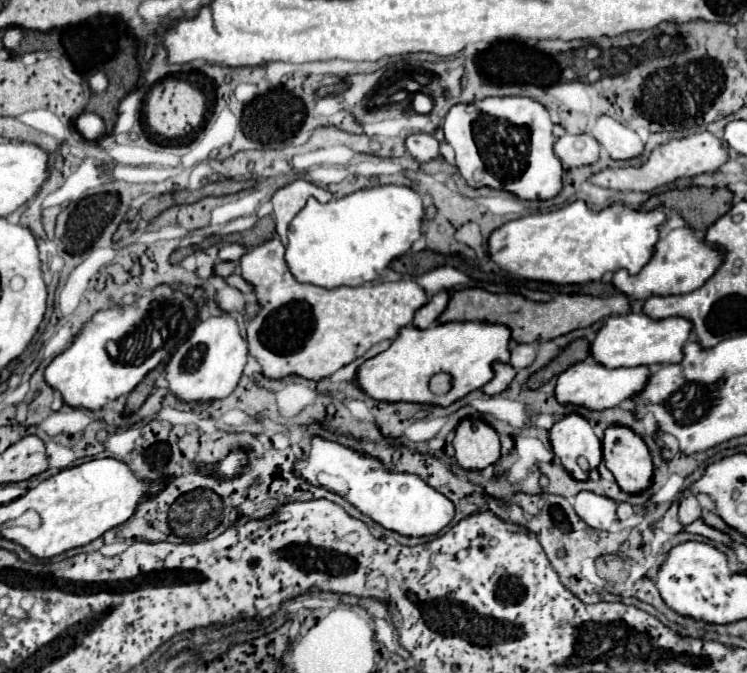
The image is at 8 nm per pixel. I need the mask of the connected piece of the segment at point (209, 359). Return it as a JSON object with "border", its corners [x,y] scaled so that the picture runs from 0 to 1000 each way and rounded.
{"border":[[[278,471],[265,480],[257,498],[236,516],[225,542],[222,542],[222,566],[230,587],[241,596],[286,596],[305,590],[321,566],[324,548],[332,533],[332,513],[324,504],[319,483],[311,471]]]}

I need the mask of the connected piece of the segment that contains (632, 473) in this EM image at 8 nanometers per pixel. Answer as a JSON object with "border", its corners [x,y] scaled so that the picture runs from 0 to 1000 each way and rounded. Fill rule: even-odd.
{"border":[[[814,634],[806,652],[806,676],[835,733],[859,733],[873,718],[873,679],[859,655],[841,634]]]}

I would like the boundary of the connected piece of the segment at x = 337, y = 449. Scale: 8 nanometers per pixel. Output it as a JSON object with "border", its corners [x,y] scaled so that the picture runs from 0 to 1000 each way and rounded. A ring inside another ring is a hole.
{"border":[[[428,649],[418,652],[415,673],[396,685],[394,700],[418,721],[431,721],[458,738],[466,736],[466,744],[487,765],[493,765],[511,783],[544,798],[584,795],[608,768],[608,747],[584,727],[576,727],[576,721],[570,721],[570,715],[565,715],[562,709],[546,703],[527,706],[514,697],[506,682],[485,679],[482,673],[474,673],[461,661]]]}

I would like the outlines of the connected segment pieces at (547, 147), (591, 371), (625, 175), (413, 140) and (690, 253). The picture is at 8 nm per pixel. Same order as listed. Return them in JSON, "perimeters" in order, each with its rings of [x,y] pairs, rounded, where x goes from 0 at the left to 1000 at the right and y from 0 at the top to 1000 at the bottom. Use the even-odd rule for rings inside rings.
{"perimeters":[[[[651,144],[635,153],[608,156],[594,177],[597,212],[610,227],[610,245],[629,278],[659,278],[677,281],[693,296],[739,296],[752,284],[755,251],[742,227],[742,201],[734,165],[715,147],[707,144]]],[[[784,530],[744,560],[742,590],[750,602],[776,602],[776,605],[784,605],[793,611],[806,611],[814,605],[825,605],[835,593],[843,593],[849,584],[854,584],[854,578],[859,578],[859,572],[865,572],[867,557],[870,557],[867,545],[814,548],[809,542],[795,539],[790,530]]],[[[942,195],[934,201],[924,201],[916,207],[902,207],[881,221],[873,224],[870,236],[857,248],[841,248],[841,251],[809,251],[798,257],[790,269],[803,278],[817,278],[827,284],[876,284],[881,278],[889,278],[894,272],[902,272],[905,266],[916,263],[934,263],[940,257],[956,257],[961,254],[972,239],[977,236],[977,221],[972,210],[961,207],[959,201]]],[[[570,198],[549,201],[544,207],[544,221],[562,242],[570,242],[570,239],[578,239],[578,236],[589,233],[589,215],[586,215],[586,210],[581,207],[581,201],[570,201]]],[[[894,311],[889,319],[892,319],[892,328],[884,337],[884,349],[892,349],[892,346],[894,349],[886,352],[876,364],[876,379],[870,382],[870,388],[851,409],[843,409],[835,400],[822,406],[819,423],[830,435],[835,435],[841,444],[857,447],[857,444],[867,444],[867,441],[876,441],[876,438],[924,435],[924,432],[940,426],[967,391],[967,376],[956,364],[950,364],[940,355],[932,355],[929,343],[924,337],[916,337],[918,331],[913,328],[913,322],[905,314]],[[908,337],[913,337],[913,340],[908,340]],[[900,340],[905,340],[905,343],[900,343]]]]}

